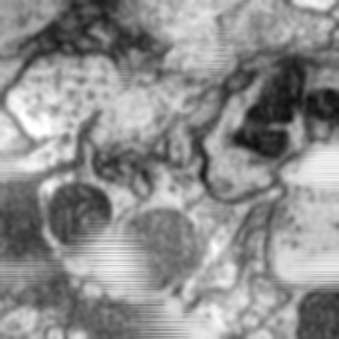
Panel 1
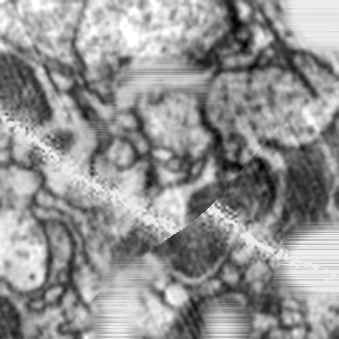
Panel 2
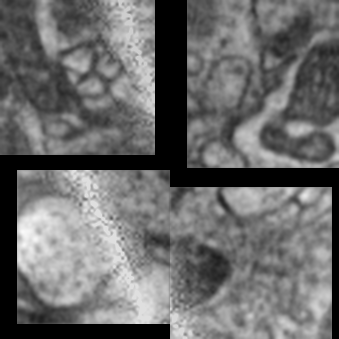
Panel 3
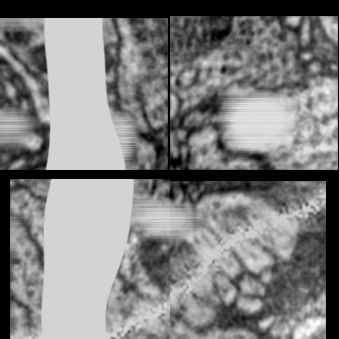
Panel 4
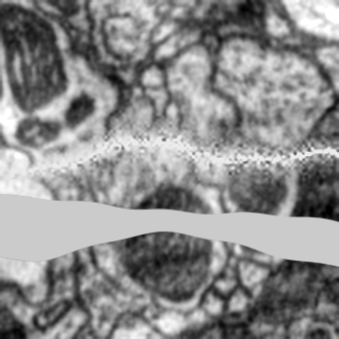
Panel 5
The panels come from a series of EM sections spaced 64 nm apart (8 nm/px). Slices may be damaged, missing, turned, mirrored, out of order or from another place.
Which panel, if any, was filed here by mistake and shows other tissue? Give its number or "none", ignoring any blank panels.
none

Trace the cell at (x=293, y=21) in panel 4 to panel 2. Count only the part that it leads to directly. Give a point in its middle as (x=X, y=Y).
(x=243, y=10)

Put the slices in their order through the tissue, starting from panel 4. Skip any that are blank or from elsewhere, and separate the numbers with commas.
4, 3, 5, 2, 1

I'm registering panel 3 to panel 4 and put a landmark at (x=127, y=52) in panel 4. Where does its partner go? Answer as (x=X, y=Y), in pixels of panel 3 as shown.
(x=246, y=37)

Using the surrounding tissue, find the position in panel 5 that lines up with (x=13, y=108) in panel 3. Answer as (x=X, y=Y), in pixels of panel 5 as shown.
(x=316, y=318)

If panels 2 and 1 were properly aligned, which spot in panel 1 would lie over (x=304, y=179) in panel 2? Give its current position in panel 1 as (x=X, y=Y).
(x=21, y=206)

